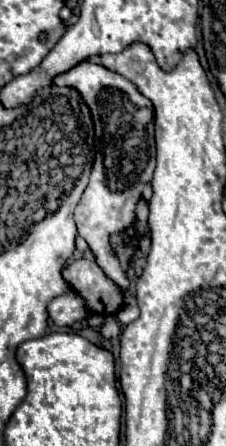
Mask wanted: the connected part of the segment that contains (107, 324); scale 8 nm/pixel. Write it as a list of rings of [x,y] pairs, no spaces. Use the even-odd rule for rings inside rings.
[[[114,315],[105,317],[100,333],[106,339],[112,339],[120,334],[121,330],[118,321]]]

